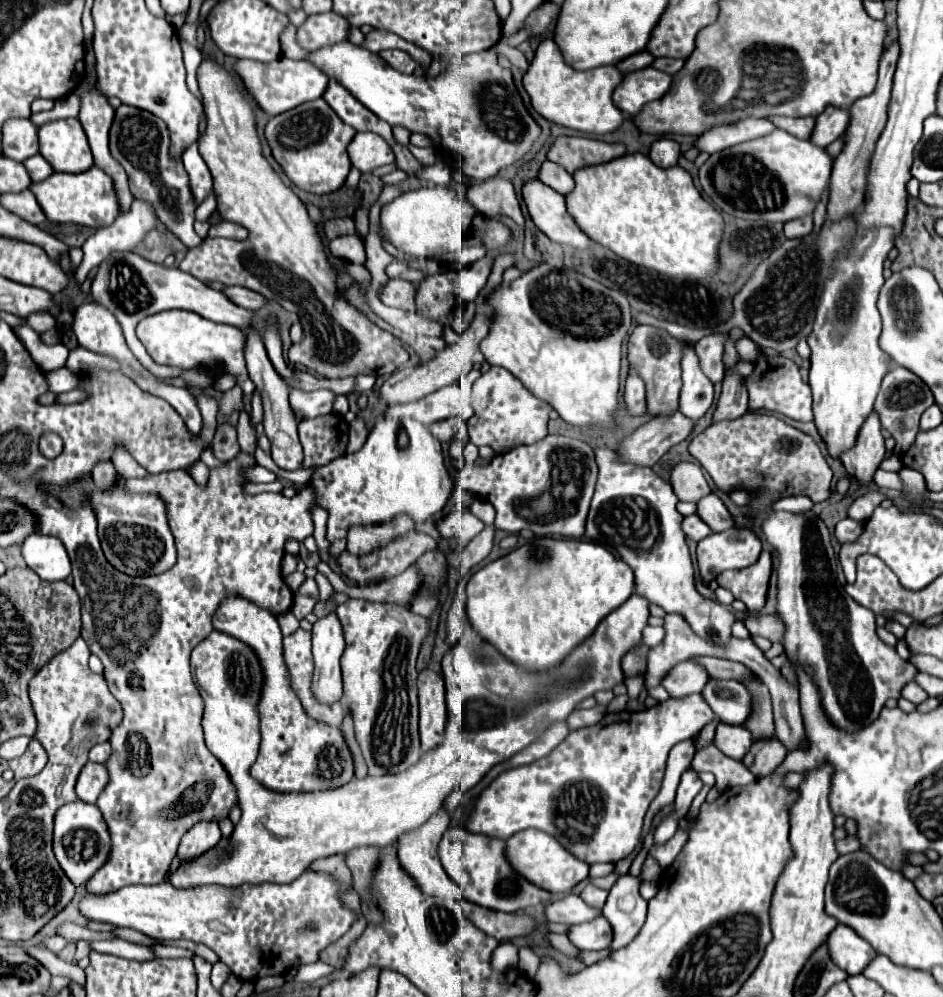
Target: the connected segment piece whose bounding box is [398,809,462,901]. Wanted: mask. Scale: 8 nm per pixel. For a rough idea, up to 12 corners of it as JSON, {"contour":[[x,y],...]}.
{"contour":[[444,809],[398,843],[398,863],[430,897],[462,899],[438,843]]}

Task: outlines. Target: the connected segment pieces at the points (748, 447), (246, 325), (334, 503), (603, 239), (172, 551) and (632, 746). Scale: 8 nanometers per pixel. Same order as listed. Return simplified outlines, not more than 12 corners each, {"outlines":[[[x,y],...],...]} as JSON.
{"outlines":[[[768,413],[712,423],[688,451],[722,491],[832,493],[818,443]],[[138,253],[98,267],[92,297],[112,309],[130,351],[144,317],[186,309],[248,331],[254,311],[178,267]],[[382,415],[316,469],[328,541],[434,517],[454,491],[428,425]],[[642,153],[574,173],[592,241],[676,279],[720,269],[722,215]],[[92,491],[104,555],[134,577],[176,565],[166,501]],[[700,693],[606,713],[502,771],[466,829],[534,827],[588,865],[642,845]]]}

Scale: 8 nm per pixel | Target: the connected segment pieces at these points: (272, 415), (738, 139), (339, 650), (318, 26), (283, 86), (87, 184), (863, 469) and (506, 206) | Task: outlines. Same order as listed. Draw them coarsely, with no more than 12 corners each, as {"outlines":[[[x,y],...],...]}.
{"outlines":[[[260,335],[246,365],[264,405],[264,431],[280,469],[302,469],[298,421]],[[742,119],[698,137],[700,151],[722,149],[770,135],[768,119]],[[336,613],[312,627],[314,687],[324,703],[342,697],[346,649]],[[338,13],[310,15],[298,43],[318,51],[348,41],[352,25]],[[240,59],[238,75],[268,115],[316,101],[328,77],[310,61]],[[96,165],[32,183],[50,223],[100,229],[120,215]],[[872,411],[854,447],[840,455],[848,475],[872,481],[886,453]],[[496,177],[467,195],[484,215],[525,224],[510,181]]]}

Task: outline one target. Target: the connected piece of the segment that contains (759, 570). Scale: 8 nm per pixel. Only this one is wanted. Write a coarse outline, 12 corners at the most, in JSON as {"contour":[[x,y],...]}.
{"contour":[[770,551],[738,571],[724,571],[718,585],[748,611],[766,603]]}

